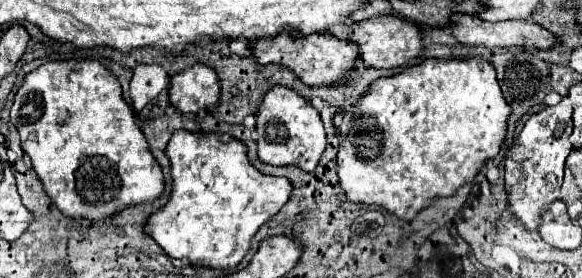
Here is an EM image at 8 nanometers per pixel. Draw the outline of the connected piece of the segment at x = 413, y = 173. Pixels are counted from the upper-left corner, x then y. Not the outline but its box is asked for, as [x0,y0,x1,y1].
[339,58,511,220]

